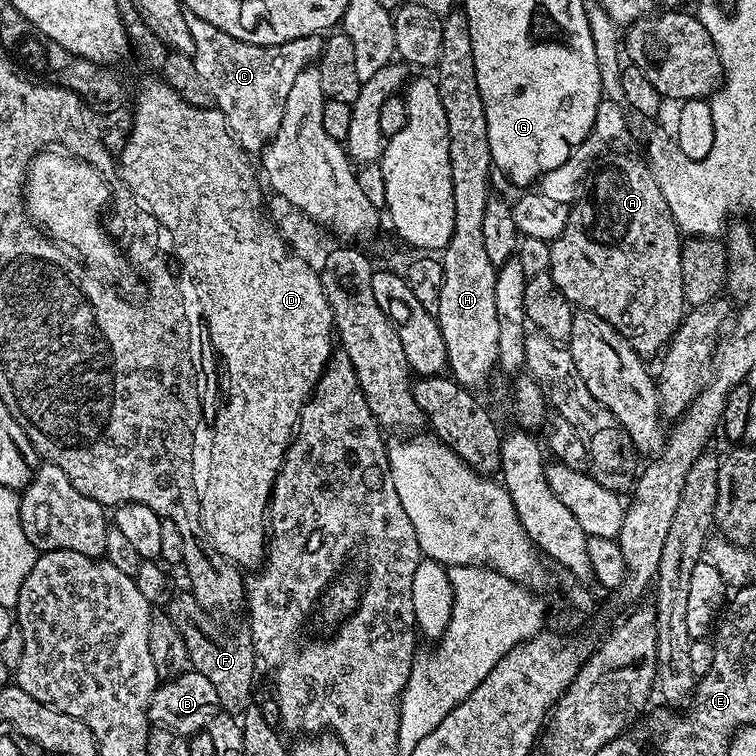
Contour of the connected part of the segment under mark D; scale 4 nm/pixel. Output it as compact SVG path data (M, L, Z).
M156 78L152 80L140 93L136 96L136 109L132 112L132 129L128 132L128 141L124 144L124 149L120 152L120 174L118 174L119 179L123 181L126 186L130 188L132 194L137 200L143 202L146 207L156 216L157 225L166 233L168 231L168 236L172 239L172 248L176 251L176 256L180 259L180 264L182 267L188 271L188 276L192 280L196 280L196 296L200 299L200 308L204 311L204 320L208 323L208 334L206 332L207 339L212 339L212 344L216 347L216 352L220 355L220 360L224 363L224 405L220 408L220 413L216 416L216 428L214 424L214 431L210 436L210 443L212 446L212 461L210 462L210 478L208 479L208 485L204 491L203 496L200 498L200 522L204 525L204 532L208 536L208 543L212 545L215 555L225 556L229 562L239 566L241 569L247 570L247 568L255 569L257 565L263 561L264 553L266 551L266 517L268 515L268 502L272 499L272 483L276 480L276 475L280 473L280 467L284 461L284 456L288 452L288 443L292 440L292 434L296 426L296 421L300 414L300 409L304 407L305 400L312 395L312 389L316 387L316 383L320 380L320 375L324 373L324 367L328 364L328 360L332 357L334 351L334 321L332 319L332 307L330 302L326 298L324 293L324 288L320 284L319 275L306 264L302 258L295 256L289 251L288 244L280 237L279 231L272 224L272 220L268 215L265 204L266 196L265 193L260 193L260 184L256 181L256 176L252 173L252 168L248 165L249 157L246 155L243 148L241 148L240 143L236 141L236 137L232 135L228 130L228 123L226 118L222 113L220 113L219 108L215 106L207 107L196 107L190 102L186 101L176 93L170 85L166 84L163 79Z

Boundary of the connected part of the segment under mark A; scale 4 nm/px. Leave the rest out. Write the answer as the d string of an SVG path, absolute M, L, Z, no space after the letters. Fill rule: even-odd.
M612 150L596 160L580 196L569 207L566 226L562 230L562 234L558 234L558 238L551 241L550 266L547 271L554 278L558 290L562 290L562 294L566 294L566 298L572 305L577 309L589 308L594 314L606 318L606 322L610 322L610 326L614 326L614 330L618 330L618 334L622 334L622 338L626 338L630 342L630 346L641 358L649 358L648 356L654 355L656 351L657 355L671 340L686 311L684 291L682 290L682 258L680 257L682 233L680 227L674 222L674 218L670 214L670 206L666 204L662 191L654 182L647 163L639 155L638 157L631 156L630 153L622 151L626 150Z

